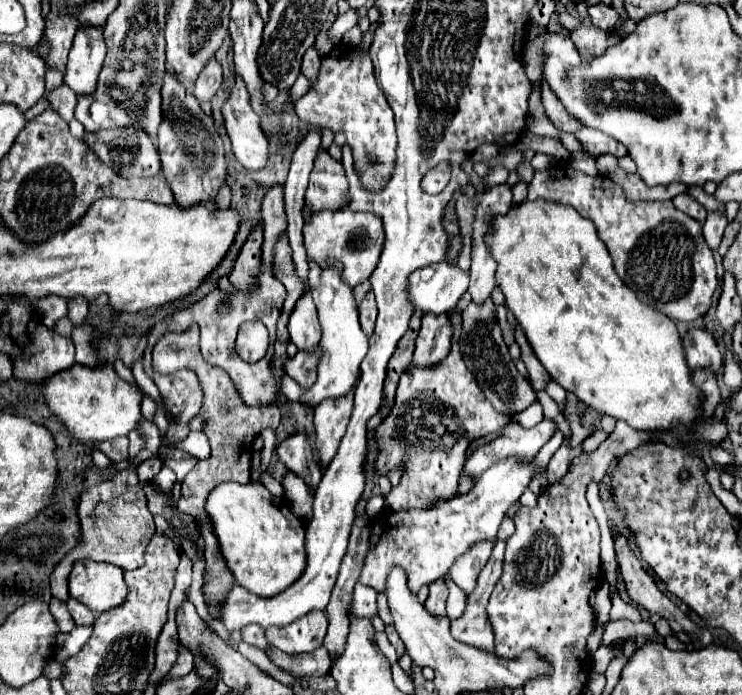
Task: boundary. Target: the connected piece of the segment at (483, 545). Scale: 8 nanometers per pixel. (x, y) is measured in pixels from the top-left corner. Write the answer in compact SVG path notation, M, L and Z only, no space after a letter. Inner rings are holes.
M477 541L477 545L473 545L473 549L469 549L469 553L463 553L453 563L453 567L449 571L449 577L467 595L475 589L477 575L485 567L485 563L489 561L491 551L493 551L493 541Z

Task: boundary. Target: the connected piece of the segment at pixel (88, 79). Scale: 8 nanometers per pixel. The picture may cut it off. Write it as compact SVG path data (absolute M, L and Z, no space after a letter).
M81 27L69 51L65 83L77 93L93 93L97 75L105 59L105 39L101 27Z

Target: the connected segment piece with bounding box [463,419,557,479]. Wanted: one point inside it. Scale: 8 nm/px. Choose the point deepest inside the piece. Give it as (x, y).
(515, 440)

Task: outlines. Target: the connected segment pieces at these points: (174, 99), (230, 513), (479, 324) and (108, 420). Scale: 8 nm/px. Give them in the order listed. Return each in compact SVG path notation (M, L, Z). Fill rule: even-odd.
M169 67L161 87L161 113L163 121L157 133L157 147L163 163L163 175L173 189L175 203L187 209L199 201L215 197L219 187L225 183L223 141L215 131L213 119L201 111L195 95L183 87L183 83Z
M221 483L207 499L207 513L237 585L259 597L275 597L305 571L305 527L261 483Z
M487 297L485 303L481 303L481 305L471 301L463 309L461 321L463 321L463 325L461 325L461 337L459 337L459 351L461 351L465 365L475 375L479 387L483 389L485 397L491 401L491 405L497 411L501 411L505 415L527 409L535 401L535 391L533 391L531 383L519 375L519 371L515 369L515 365L509 357L509 349L501 337L501 327L495 317L493 299ZM501 403L503 403L503 407L501 407Z
M75 363L69 369L55 373L43 385L43 395L49 409L65 423L71 435L89 445L95 441L107 441L127 435L143 419L141 415L143 391L135 383L123 381L113 369L113 363L103 363L97 367Z

